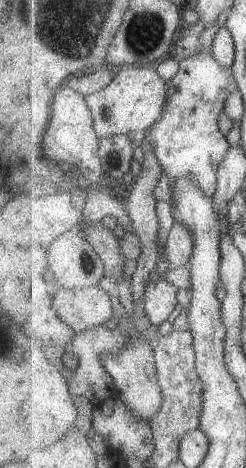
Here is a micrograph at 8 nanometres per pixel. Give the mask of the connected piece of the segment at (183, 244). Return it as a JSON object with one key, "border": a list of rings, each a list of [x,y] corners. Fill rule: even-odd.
{"border":[[[175,220],[166,243],[166,256],[173,268],[190,263],[194,246],[196,243],[192,231],[184,223]]]}

